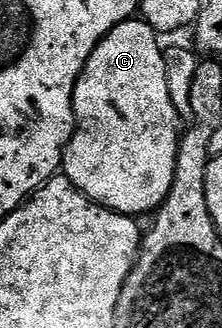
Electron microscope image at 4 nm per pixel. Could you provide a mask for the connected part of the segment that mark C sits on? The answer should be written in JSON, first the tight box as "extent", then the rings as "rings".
{"extent":[61,20,180,216],"rings":[[[145,20],[122,22],[102,38],[74,89],[75,128],[61,173],[92,202],[135,216],[157,211],[172,188],[180,119],[168,92],[164,46]]]}

